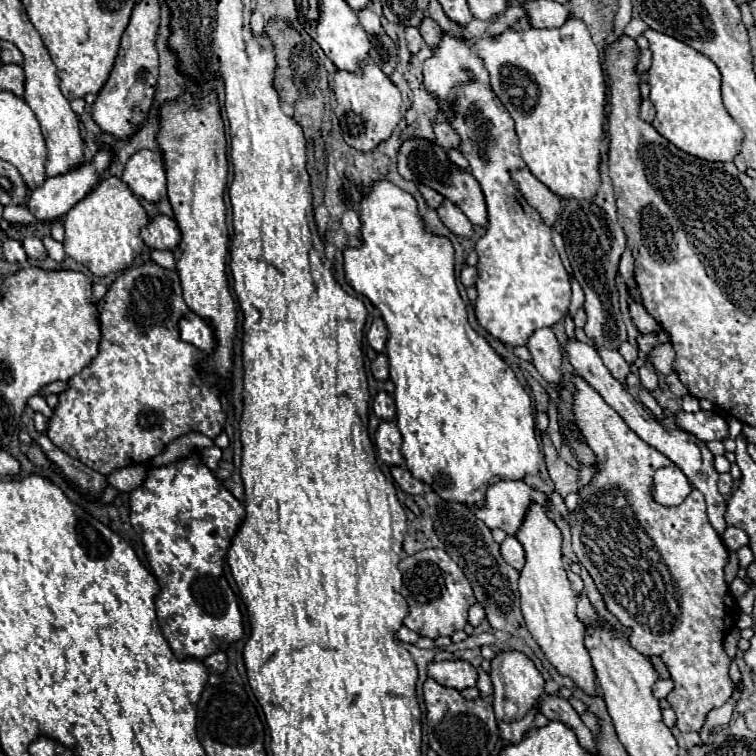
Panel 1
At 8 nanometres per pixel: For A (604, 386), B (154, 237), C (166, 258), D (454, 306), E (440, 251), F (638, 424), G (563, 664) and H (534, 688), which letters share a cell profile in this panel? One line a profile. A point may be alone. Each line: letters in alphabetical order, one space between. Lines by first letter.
A F
B
C
D E
G
H

